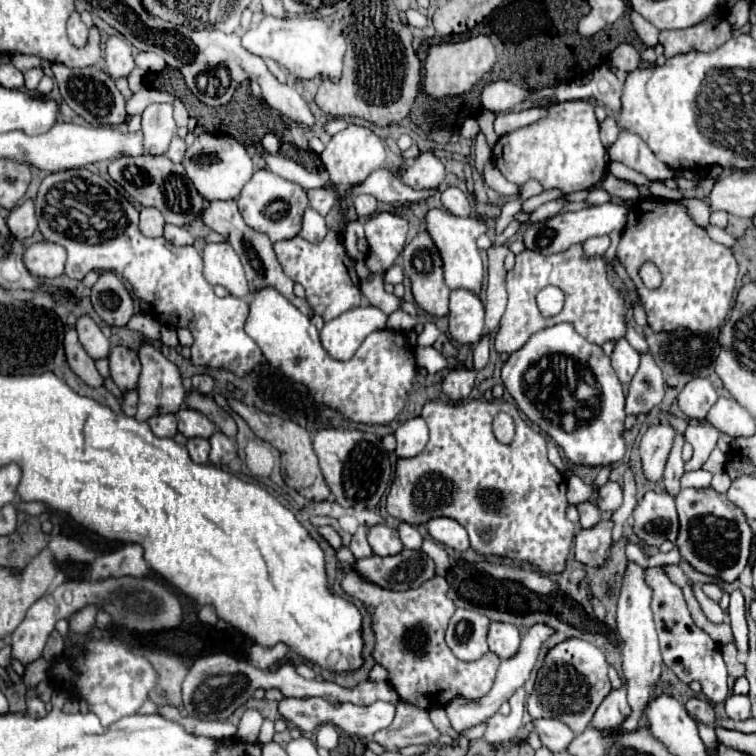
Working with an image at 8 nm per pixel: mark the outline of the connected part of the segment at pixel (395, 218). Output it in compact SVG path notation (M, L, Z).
M376 212L364 222L366 240L370 246L366 264L370 272L386 272L400 256L406 244L408 222L400 212Z

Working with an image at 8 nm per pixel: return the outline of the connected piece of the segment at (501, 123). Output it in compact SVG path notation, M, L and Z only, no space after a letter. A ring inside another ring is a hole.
M532 108L532 110L522 110L522 112L504 112L504 114L498 114L498 118L494 122L494 130L498 136L504 136L512 130L518 130L522 126L528 126L528 124L540 120L542 116L546 116L546 108Z

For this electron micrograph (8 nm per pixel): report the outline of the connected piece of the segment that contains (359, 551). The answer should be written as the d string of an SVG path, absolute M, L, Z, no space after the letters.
M360 526L360 528L356 530L356 534L352 536L352 544L350 544L350 550L352 550L352 554L354 554L356 558L368 558L368 556L374 554L366 538L368 538L368 528L366 528L366 526Z

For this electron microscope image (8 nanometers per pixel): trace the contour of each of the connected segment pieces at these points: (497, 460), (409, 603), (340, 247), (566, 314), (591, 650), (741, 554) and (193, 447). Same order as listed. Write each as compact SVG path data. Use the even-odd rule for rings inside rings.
M468 400L468 402L428 402L422 410L422 418L426 420L428 428L430 428L430 440L426 444L426 448L414 456L414 458L400 458L398 464L396 464L396 474L394 474L394 482L390 486L390 492L388 492L388 498L386 498L386 512L402 522L408 522L412 526L420 526L420 524L426 524L428 520L436 518L436 516L446 516L446 518L454 518L456 522L460 522L468 536L470 536L470 544L472 548L478 552L478 554L484 554L484 556L502 556L502 558L514 558L514 560L522 560L522 562L530 562L534 564L536 568L552 574L552 572L562 572L566 568L566 558L568 558L568 552L570 552L570 546L574 542L574 536L576 536L576 524L572 524L568 518L566 518L566 506L568 506L568 500L566 500L566 478L550 464L548 460L548 450L546 450L546 440L540 432L532 430L522 418L520 418L520 412L514 404L508 404L508 402L482 402L482 400ZM498 412L506 412L514 418L514 424L516 424L516 434L514 434L514 440L506 446L506 444L500 444L492 432L492 420Z
M350 568L342 580L342 588L370 606L376 632L374 658L390 672L388 680L394 684L402 700L430 710L440 704L448 704L456 694L476 700L490 692L500 664L498 656L490 652L478 662L460 662L444 642L446 626L456 610L454 602L446 594L446 578L434 576L434 580L428 580L420 588L394 592L368 582L360 572Z
M328 230L326 238L318 244L310 244L302 236L294 236L290 240L276 242L274 250L286 276L292 278L294 282L300 282L306 288L308 304L326 322L360 306L362 292L360 292L360 278L356 276L356 270L354 270L356 262L354 258L348 256L340 232Z
M576 244L574 248L560 252L560 254L543 255L538 252L526 249L526 252L516 256L514 268L506 276L506 290L508 290L508 308L500 320L500 328L496 334L494 348L502 352L516 352L520 350L528 338L548 326L568 322L576 328L576 332L586 338L592 344L602 346L608 340L618 340L626 332L626 322L624 322L624 300L620 292L610 284L610 278L606 276L606 262L604 258L592 258L586 260L582 246ZM556 284L564 296L566 296L566 306L558 316L546 318L540 314L536 306L536 294L544 286Z
M568 638L548 650L534 692L528 698L528 712L532 718L556 718L568 724L574 734L588 728L596 708L612 690L608 680L608 662L604 654L590 642L580 638Z
M682 488L676 496L676 510L680 520L676 546L680 556L702 574L720 578L724 582L734 582L748 564L752 544L752 530L742 510L712 488Z
M190 438L186 444L190 458L196 464L206 464L208 462L208 452L210 452L210 442L206 438Z

